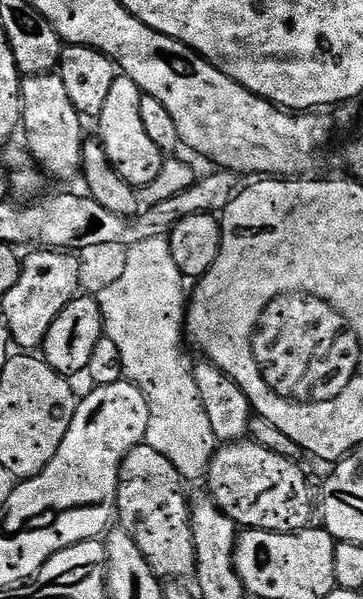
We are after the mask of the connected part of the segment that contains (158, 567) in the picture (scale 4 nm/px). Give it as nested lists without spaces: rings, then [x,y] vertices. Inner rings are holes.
[[[146,442],[140,443],[127,457],[121,466],[121,480],[119,481],[119,493],[117,494],[117,514],[116,518],[121,519],[120,526],[139,545],[139,553],[147,557],[147,565],[162,580],[165,581],[185,581],[197,570],[197,553],[195,549],[195,537],[193,536],[193,517],[191,514],[191,499],[185,496],[186,484],[181,475],[155,449],[151,449]]]

